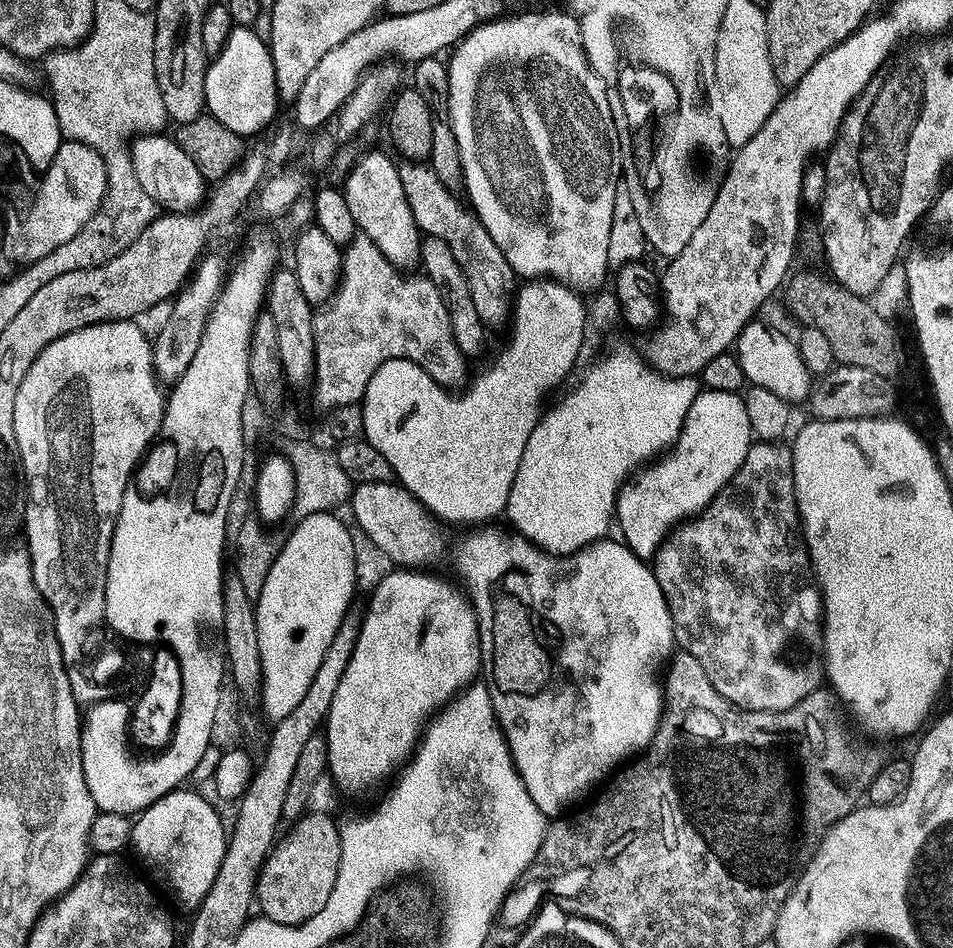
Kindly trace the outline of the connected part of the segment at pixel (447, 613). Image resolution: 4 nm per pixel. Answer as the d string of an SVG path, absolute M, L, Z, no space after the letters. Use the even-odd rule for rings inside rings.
M392 570L389 576L384 576L376 584L372 597L368 600L368 613L362 616L357 634L356 645L352 657L342 674L338 688L334 691L333 704L329 708L326 719L326 739L328 746L327 767L338 775L344 776L340 780L340 788L344 792L364 792L375 784L380 784L388 775L391 777L411 757L425 727L426 721L441 706L453 699L465 686L473 683L474 677L480 672L480 638L475 613L467 599L459 600L456 596L448 596L448 588L436 576L431 576L428 570Z

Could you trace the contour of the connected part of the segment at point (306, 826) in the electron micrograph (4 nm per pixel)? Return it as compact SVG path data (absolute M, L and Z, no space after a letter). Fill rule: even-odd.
M308 810L288 828L288 837L268 853L256 882L255 899L267 919L279 924L306 922L330 898L340 865L340 829L328 812Z

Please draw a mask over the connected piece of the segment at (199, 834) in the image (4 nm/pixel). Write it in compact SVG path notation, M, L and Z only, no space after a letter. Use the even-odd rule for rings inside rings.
M179 788L172 791L170 794L164 795L156 803L152 803L143 812L139 813L139 816L133 821L131 825L131 847L135 848L137 854L142 858L143 862L150 868L153 876L166 888L168 888L173 896L182 904L190 906L190 908L196 908L201 904L219 872L221 862L223 862L223 856L226 852L226 828L224 830L222 822L215 810L215 808L200 795L186 790L187 788Z

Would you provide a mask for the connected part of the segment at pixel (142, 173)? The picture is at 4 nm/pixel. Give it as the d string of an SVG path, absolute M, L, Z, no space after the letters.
M163 134L137 135L131 141L130 153L132 156L134 174L137 176L138 186L153 199L161 209L168 212L190 212L201 207L206 196L206 181L204 175L194 166L194 162L180 149L175 139L162 136Z

